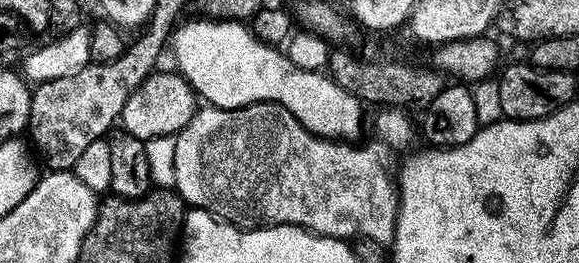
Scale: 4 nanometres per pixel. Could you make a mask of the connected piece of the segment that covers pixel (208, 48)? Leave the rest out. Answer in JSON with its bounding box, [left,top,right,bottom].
[171,17,362,141]

